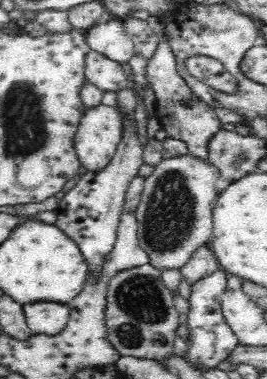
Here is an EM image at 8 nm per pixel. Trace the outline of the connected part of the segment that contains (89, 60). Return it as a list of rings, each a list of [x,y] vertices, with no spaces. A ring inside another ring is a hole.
[[[91,49],[82,58],[82,74],[102,91],[116,91],[127,85],[121,65]]]

